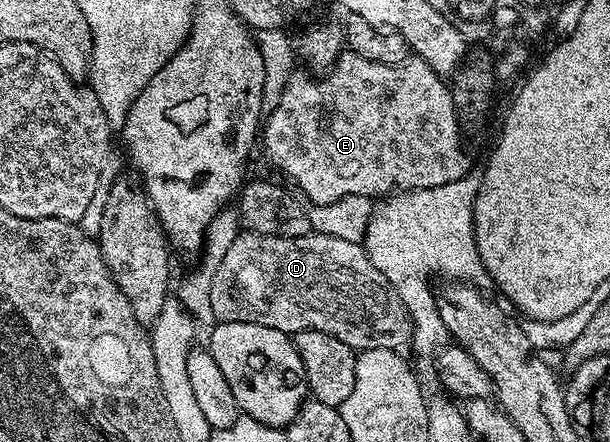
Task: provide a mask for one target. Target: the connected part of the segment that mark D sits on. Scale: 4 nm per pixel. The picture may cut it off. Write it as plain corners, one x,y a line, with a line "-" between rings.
248,230
238,234
235,242
231,242
231,247
227,250
227,254
223,254
223,262
219,262
219,266
211,278
211,310
213,311
214,321
222,324
227,322
255,322
259,326
271,326
271,330
279,330
290,334
296,334
303,330
319,330
323,334
331,334
335,338
339,338
339,342
347,342
347,346
351,346
355,350
367,348
391,348
397,350
402,347
400,344
408,345
410,343
411,321
406,315
403,302
396,290
389,285
387,278
383,274
379,274
379,270
375,270
375,266
369,260
369,255
366,254
364,247
360,243
305,243
309,242
298,242
286,236
268,236
267,234
259,234

